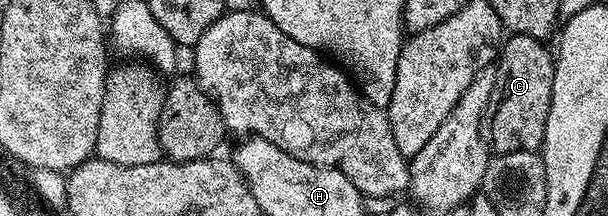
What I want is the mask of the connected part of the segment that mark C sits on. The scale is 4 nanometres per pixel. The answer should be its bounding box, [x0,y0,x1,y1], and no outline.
[482,34,555,154]

